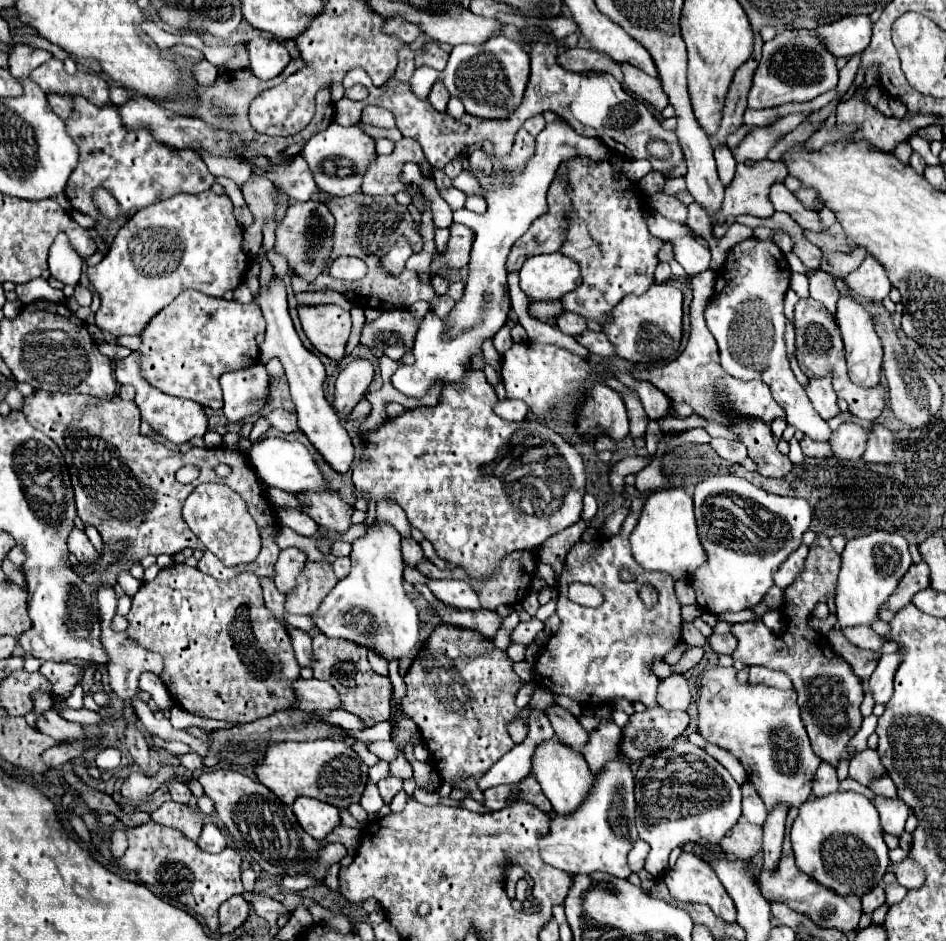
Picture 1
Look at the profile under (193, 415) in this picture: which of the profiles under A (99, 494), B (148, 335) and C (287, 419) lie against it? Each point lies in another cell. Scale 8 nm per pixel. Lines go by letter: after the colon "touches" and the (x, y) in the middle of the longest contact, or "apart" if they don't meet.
A: touches (138, 410)
B: touches (160, 389)
C: apart

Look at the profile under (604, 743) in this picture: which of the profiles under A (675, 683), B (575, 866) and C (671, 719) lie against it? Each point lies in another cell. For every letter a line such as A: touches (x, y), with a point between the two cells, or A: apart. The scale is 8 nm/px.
A: apart
B: touches (605, 764)
C: touches (620, 745)

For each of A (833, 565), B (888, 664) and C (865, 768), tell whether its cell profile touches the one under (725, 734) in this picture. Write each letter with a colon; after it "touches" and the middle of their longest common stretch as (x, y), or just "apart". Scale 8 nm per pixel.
A: touches (799, 713)
B: apart
C: apart

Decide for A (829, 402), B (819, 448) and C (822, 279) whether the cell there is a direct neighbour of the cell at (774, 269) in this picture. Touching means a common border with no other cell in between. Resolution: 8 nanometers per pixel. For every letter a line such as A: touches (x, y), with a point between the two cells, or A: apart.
A: touches (812, 405)
B: touches (816, 439)
C: apart

